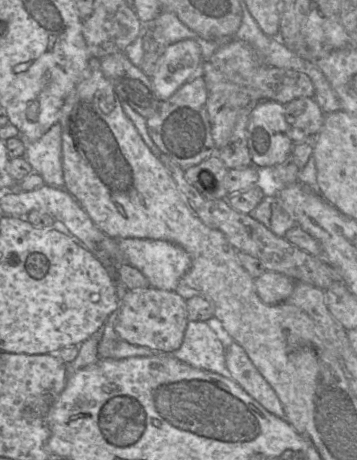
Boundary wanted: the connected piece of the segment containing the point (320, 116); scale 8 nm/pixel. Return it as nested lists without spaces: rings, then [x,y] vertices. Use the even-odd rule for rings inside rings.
[[[314,97],[294,99],[285,105],[285,117],[294,143],[320,132],[326,114]]]

